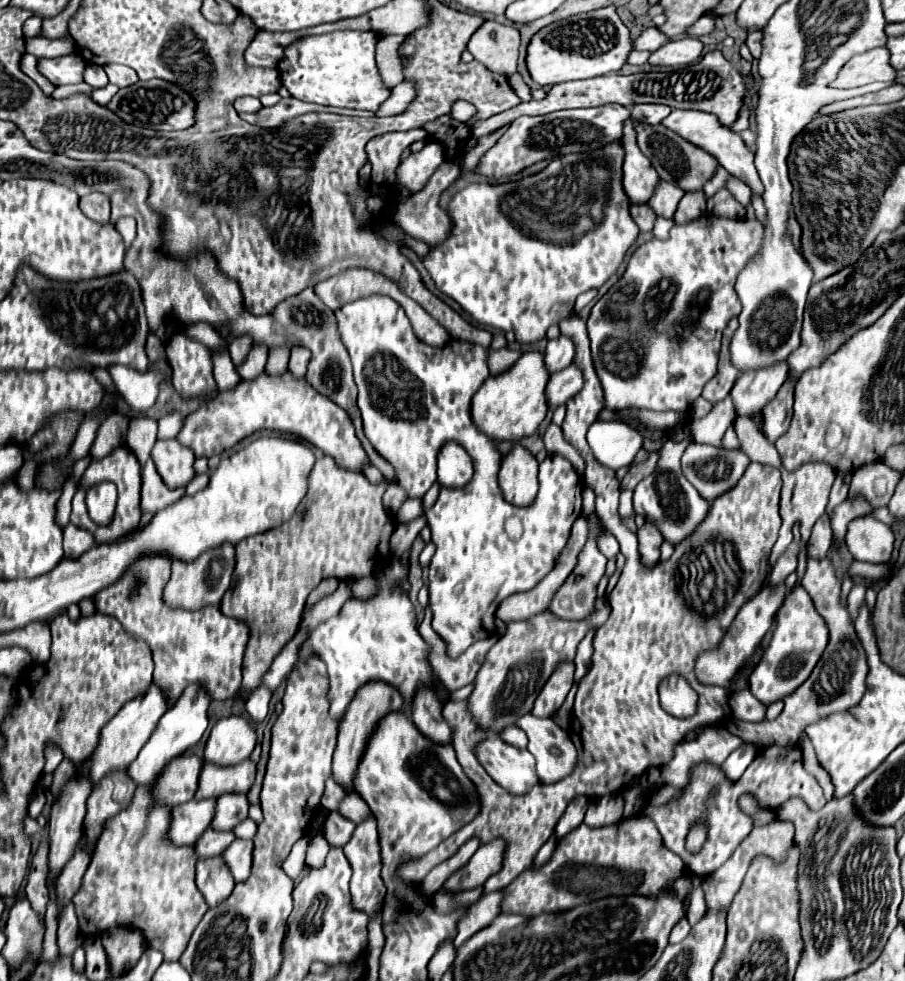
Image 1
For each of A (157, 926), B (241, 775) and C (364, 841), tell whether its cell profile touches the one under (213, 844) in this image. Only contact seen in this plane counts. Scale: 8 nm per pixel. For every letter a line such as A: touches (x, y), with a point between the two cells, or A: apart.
A: touches (194, 853)
B: apart
C: apart

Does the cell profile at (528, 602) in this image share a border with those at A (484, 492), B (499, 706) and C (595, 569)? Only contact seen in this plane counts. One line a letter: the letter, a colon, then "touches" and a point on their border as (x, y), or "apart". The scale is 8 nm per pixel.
A: touches (545, 574)
B: touches (527, 618)
C: touches (575, 564)

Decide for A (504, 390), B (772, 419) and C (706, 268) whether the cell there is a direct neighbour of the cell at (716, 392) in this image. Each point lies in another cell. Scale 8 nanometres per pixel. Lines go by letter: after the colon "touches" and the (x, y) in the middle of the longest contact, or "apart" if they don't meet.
A: apart
B: apart
C: touches (718, 355)

